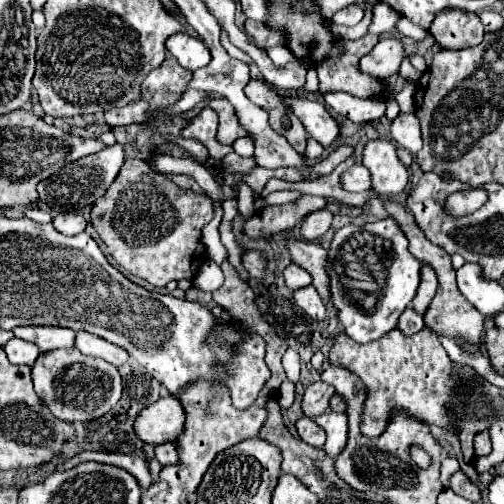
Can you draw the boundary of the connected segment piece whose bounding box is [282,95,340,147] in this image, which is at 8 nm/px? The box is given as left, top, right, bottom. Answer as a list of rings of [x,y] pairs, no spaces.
[[[284,95],[282,101],[302,121],[308,135],[320,141],[324,147],[328,147],[338,137],[340,127],[336,119],[330,117],[330,113],[322,103],[306,97],[288,97],[288,95]]]

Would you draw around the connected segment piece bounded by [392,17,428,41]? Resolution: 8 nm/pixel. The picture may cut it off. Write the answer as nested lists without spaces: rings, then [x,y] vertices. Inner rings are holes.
[[[401,17],[396,24],[396,27],[392,30],[392,34],[396,37],[401,35],[413,38],[416,41],[421,41],[426,37],[428,31],[418,25],[415,25],[405,17]]]

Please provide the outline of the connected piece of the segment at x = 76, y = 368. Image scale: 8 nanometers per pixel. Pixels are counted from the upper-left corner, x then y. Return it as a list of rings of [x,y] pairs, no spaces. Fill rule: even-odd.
[[[76,347],[40,353],[32,365],[36,395],[48,405],[50,413],[62,421],[92,421],[106,415],[122,395],[122,379],[114,365],[98,357],[88,357]]]

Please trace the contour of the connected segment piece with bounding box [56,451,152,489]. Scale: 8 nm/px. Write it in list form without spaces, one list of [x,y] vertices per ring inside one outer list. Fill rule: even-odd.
[[[82,451],[80,455],[68,459],[64,465],[58,465],[56,469],[70,469],[74,465],[78,465],[80,461],[98,461],[98,463],[108,463],[108,465],[116,465],[126,469],[128,473],[132,473],[142,489],[148,489],[152,483],[150,471],[148,471],[148,463],[142,461],[136,455],[124,455],[124,453],[110,453],[110,451]]]

